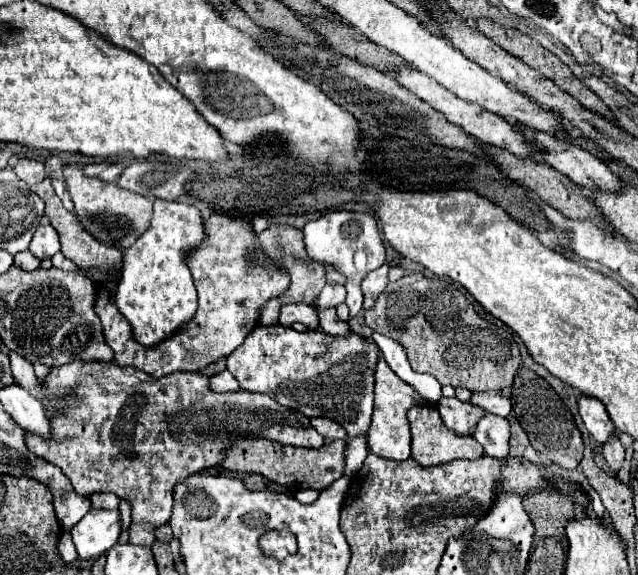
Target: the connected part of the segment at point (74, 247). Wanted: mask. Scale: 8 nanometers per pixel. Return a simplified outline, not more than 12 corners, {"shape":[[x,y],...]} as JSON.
{"shape":[[45,177],[33,189],[75,265],[121,273],[121,251],[95,241]]}

